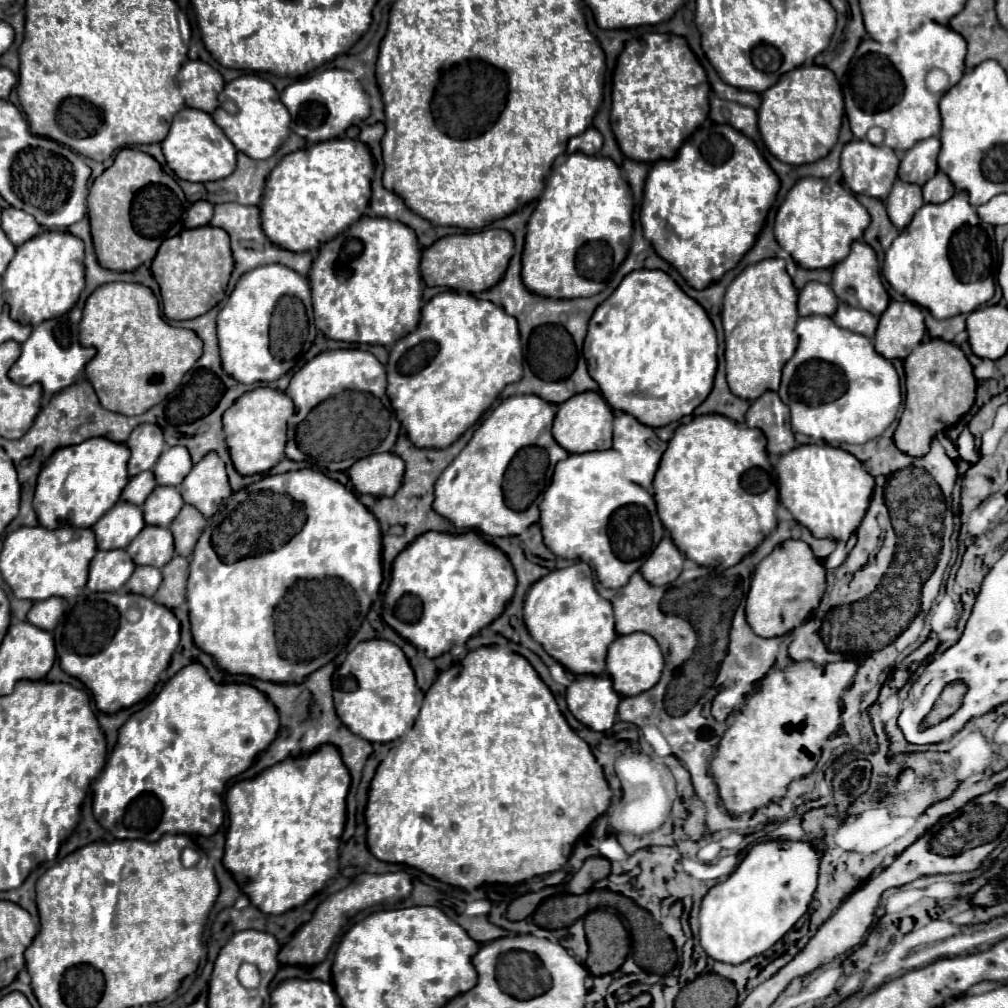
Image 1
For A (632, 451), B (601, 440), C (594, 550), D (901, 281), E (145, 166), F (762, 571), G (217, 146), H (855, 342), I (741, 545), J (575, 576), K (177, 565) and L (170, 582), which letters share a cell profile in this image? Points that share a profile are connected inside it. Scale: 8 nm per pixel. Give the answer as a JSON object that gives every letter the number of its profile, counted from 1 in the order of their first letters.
{"A":1,"B":2,"C":3,"D":4,"E":5,"F":6,"G":7,"H":8,"I":9,"J":10,"K":11,"L":11}

